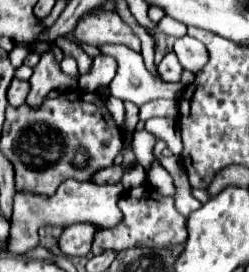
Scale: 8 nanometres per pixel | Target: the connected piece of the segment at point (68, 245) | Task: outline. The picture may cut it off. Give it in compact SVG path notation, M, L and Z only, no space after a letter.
M81 222L67 226L61 234L59 246L67 256L85 256L91 250L91 242L101 228L91 222Z

